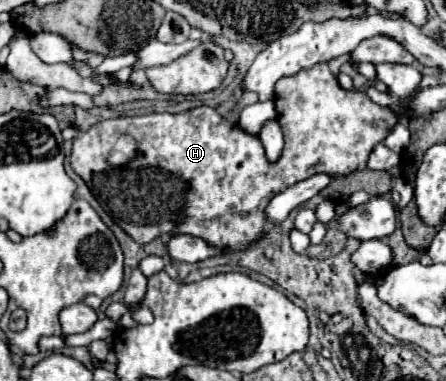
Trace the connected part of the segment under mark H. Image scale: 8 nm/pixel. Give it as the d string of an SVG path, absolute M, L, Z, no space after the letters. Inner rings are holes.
M318 64L296 72L288 80L280 80L276 84L276 110L286 144L280 160L274 164L266 160L264 146L258 136L252 136L240 126L230 124L226 118L218 116L214 108L208 106L200 106L182 114L164 112L98 122L90 130L80 132L74 138L74 152L70 156L70 164L72 170L86 182L90 192L96 194L98 202L106 204L104 208L110 218L138 244L146 244L152 242L156 236L176 232L206 238L206 242L214 246L228 246L228 250L234 252L244 250L246 246L262 238L262 234L266 232L266 220L262 210L274 194L314 174L346 176L354 170L364 170L374 146L384 142L384 138L398 122L414 118L414 114L406 106L402 106L400 114L396 114L392 108L374 104L364 92L342 90L328 64ZM120 134L132 134L136 138L136 142L140 144L142 158L130 162L128 166L108 170L106 158Z

